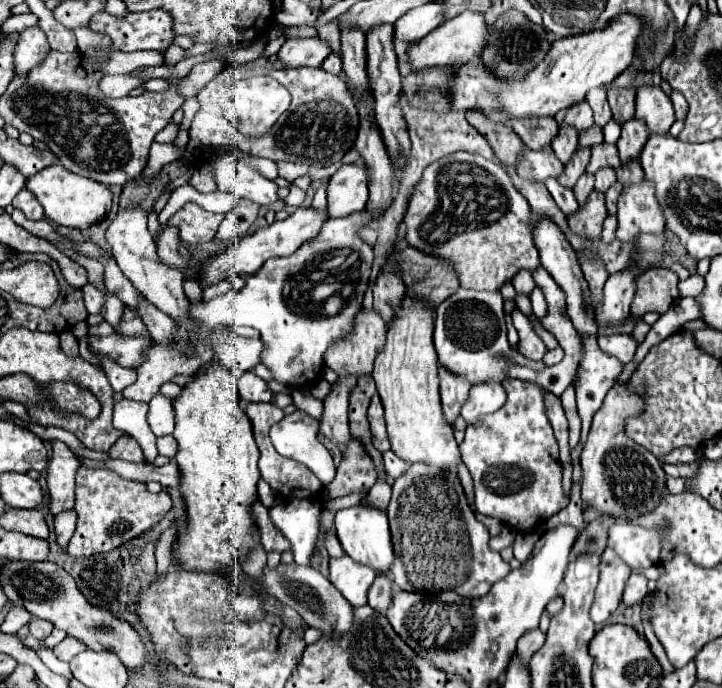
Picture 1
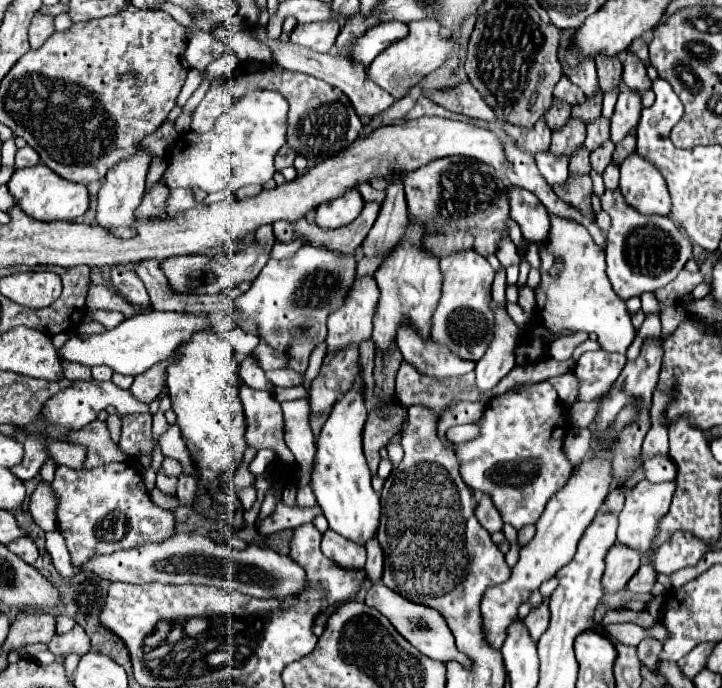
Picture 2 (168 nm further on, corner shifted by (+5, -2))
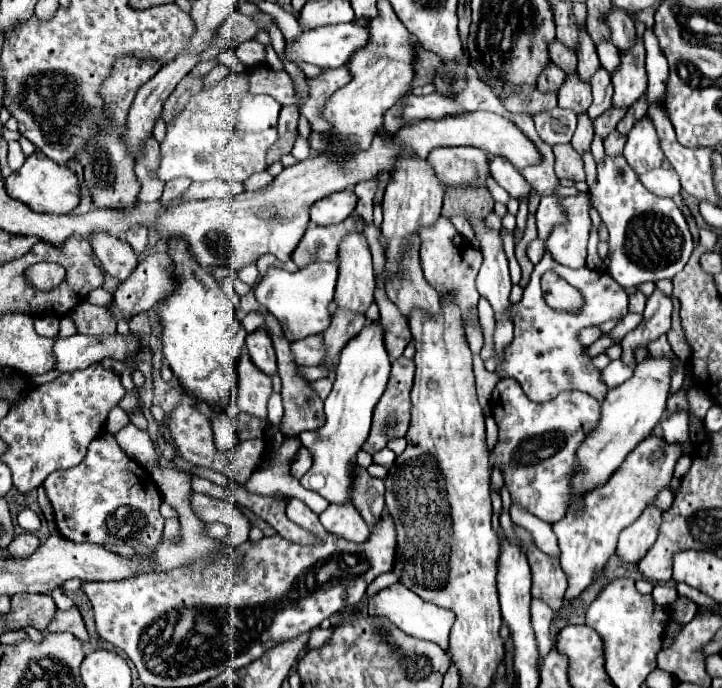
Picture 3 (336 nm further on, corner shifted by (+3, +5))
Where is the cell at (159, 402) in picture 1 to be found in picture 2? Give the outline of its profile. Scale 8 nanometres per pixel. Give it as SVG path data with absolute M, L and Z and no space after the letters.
M170 426L168 432L162 434L160 446L162 446L164 456L174 458L174 460L178 460L182 464L184 474L196 478L196 474L194 474L194 462L190 462L190 452L186 450L186 444L184 444L184 440L180 436L180 428L178 426Z

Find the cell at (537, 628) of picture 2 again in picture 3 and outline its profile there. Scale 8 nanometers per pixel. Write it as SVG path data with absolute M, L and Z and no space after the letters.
M520 527L514 529L528 551L528 561L532 567L532 597L542 599L556 613L562 607L564 591L568 587L566 575L562 573L558 559L548 559L548 555L532 547L532 539L528 539L528 531L520 531Z

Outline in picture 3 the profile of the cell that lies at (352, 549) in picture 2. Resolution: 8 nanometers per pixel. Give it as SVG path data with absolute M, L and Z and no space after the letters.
M328 507L320 515L324 529L336 537L342 537L352 543L364 543L368 539L368 527L360 513L354 507Z

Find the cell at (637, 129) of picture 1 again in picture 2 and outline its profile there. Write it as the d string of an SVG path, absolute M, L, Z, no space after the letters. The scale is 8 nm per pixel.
M622 90L622 94L618 96L614 114L612 114L612 134L610 134L610 140L614 144L618 144L628 132L632 132L638 126L640 112L642 112L640 94L632 92L632 90Z

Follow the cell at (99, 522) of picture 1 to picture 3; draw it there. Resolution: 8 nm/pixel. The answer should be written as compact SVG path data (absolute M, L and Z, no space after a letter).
M112 435L94 439L80 465L54 471L46 477L44 487L54 507L56 527L70 541L98 543L120 555L150 555L152 547L162 539L160 491L156 491L150 471L130 459Z

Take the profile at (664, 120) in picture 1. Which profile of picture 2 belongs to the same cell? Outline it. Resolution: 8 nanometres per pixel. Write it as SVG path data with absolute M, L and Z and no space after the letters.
M626 50L622 56L624 56L624 72L622 72L624 84L634 92L640 92L640 94L646 92L650 88L650 80L646 76L646 66L630 50Z

